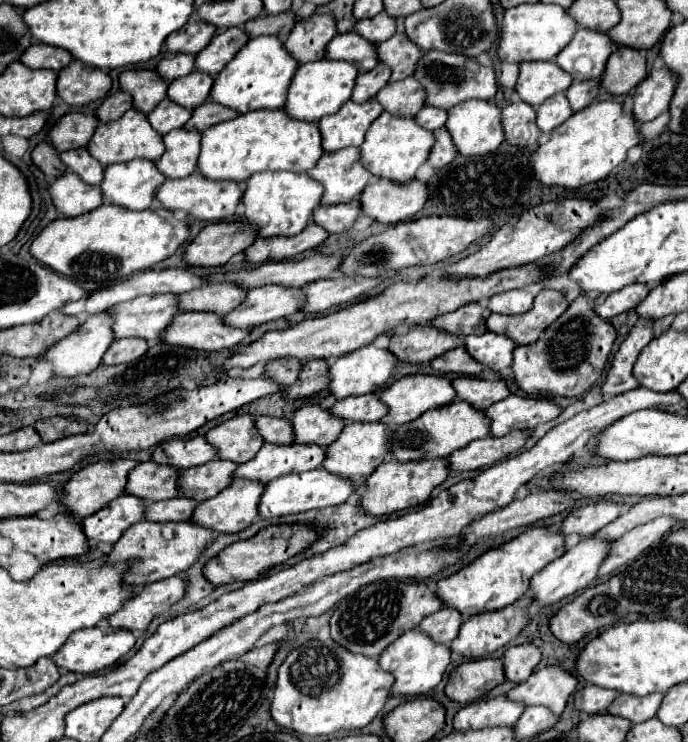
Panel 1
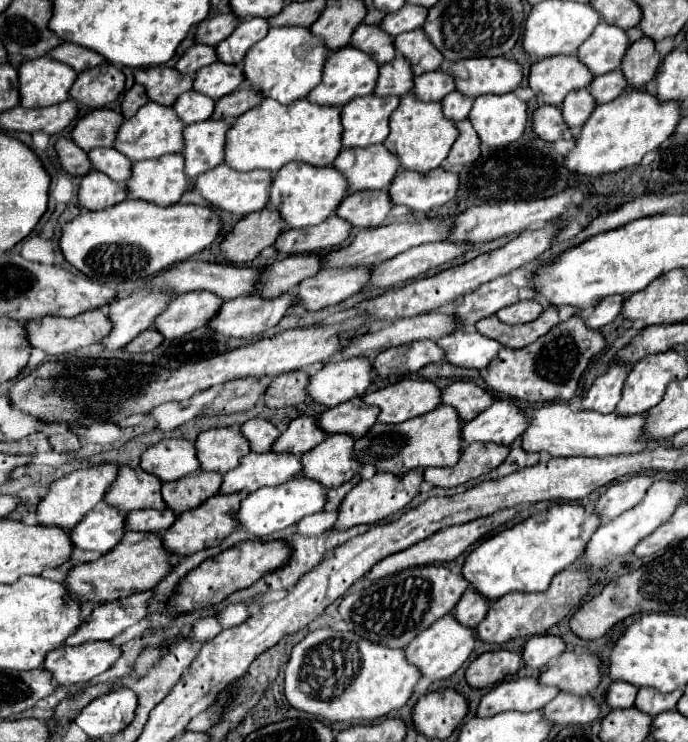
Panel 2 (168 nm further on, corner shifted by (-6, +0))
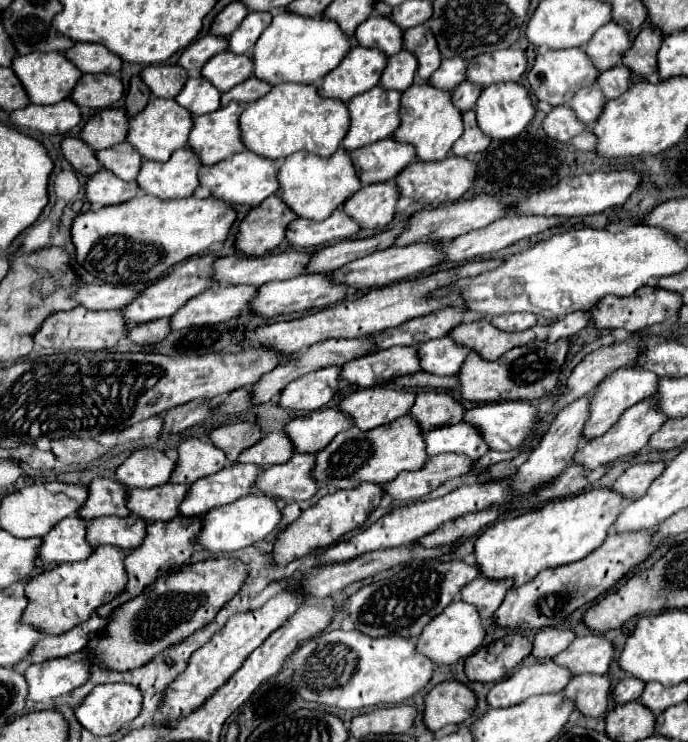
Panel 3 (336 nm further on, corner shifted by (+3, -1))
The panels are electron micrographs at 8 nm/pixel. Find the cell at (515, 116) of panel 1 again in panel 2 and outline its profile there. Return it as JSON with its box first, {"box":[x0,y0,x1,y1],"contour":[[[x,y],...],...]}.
{"box":[532,105,572,141],"contour":[[[542,105],[534,111],[532,117],[534,123],[534,133],[540,139],[546,141],[558,141],[558,139],[568,139],[572,137],[570,127],[564,123],[562,119],[562,111],[560,107],[552,107],[552,105]]]}

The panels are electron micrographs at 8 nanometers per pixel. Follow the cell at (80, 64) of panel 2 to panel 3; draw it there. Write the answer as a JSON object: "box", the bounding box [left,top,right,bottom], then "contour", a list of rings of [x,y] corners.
{"box":[63,44,121,74],"contour":[[[75,44],[73,48],[63,52],[67,60],[71,60],[83,74],[117,74],[121,70],[121,60],[117,56],[111,58],[111,52],[101,44]]]}

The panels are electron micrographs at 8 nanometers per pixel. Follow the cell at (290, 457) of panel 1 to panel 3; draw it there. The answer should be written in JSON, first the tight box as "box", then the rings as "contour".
{"box":[181,462,265,516],"contour":[[[235,462],[227,468],[223,468],[217,474],[211,474],[207,478],[201,478],[193,482],[191,490],[187,492],[187,498],[181,504],[181,516],[199,516],[209,512],[211,508],[225,506],[235,502],[241,496],[247,496],[253,488],[253,480],[263,472],[265,468],[257,464],[241,464]]]}

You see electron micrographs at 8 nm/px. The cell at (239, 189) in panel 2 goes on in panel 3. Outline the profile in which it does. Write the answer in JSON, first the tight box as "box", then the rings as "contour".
{"box":[199,152,279,206],"contour":[[[239,152],[227,160],[217,162],[215,166],[199,172],[199,184],[211,190],[211,196],[225,204],[243,204],[243,206],[259,206],[267,196],[275,194],[279,188],[277,182],[277,162],[253,156],[253,152]]]}

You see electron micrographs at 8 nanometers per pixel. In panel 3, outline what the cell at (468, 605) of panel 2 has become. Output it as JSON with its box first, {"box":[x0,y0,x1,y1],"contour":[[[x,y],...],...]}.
{"box":[461,576,513,626],"contour":[[[479,576],[477,580],[469,582],[461,590],[461,600],[467,604],[473,604],[483,620],[485,626],[491,624],[493,612],[499,608],[499,604],[505,598],[505,592],[513,586],[511,580],[485,580]]]}

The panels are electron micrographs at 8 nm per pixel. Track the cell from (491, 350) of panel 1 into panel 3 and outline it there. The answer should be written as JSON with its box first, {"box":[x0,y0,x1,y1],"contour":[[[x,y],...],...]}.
{"box":[419,336,471,376],"contour":[[[451,336],[423,342],[419,346],[421,370],[437,374],[437,376],[457,374],[461,370],[461,364],[465,362],[465,356],[469,356],[469,352],[471,348],[455,344]]]}

